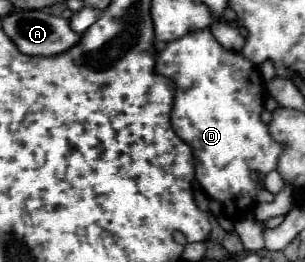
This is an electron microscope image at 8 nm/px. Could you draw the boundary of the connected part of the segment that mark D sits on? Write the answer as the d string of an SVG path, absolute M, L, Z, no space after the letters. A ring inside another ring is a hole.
M207 27L205 31L191 31L189 35L167 43L167 47L157 53L157 73L173 79L177 85L171 123L177 135L193 149L195 179L203 187L205 195L221 205L229 221L245 219L245 215L257 205L257 193L263 185L261 177L265 177L277 167L279 155L285 149L285 145L281 145L269 135L269 127L261 121L265 83L259 73L259 67L249 63L249 59L245 59L241 53L227 51L223 45L219 45L211 29ZM251 173L257 173L259 179L251 179Z

